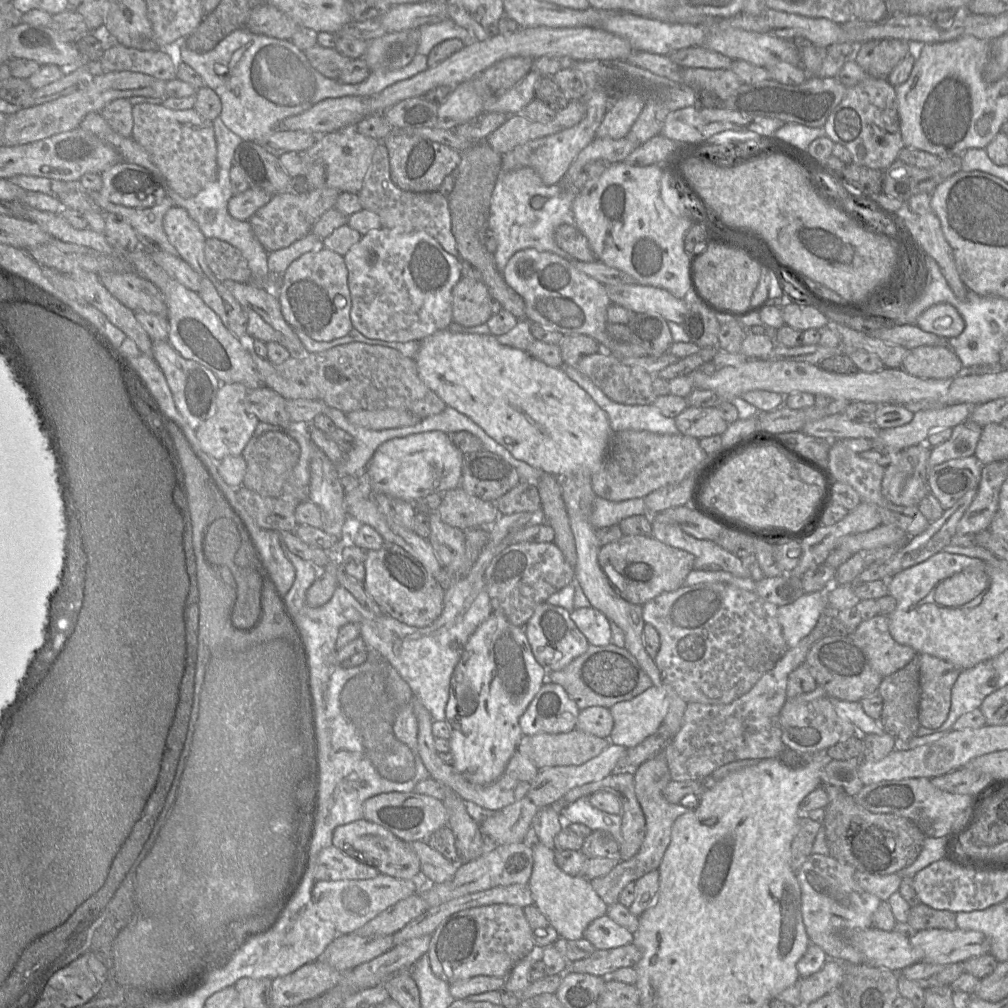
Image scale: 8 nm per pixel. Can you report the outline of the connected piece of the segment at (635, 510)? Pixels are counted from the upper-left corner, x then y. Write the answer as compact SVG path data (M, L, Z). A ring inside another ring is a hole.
M597 496L591 510L590 521L596 529L618 524L621 520L647 514L644 498L614 502Z

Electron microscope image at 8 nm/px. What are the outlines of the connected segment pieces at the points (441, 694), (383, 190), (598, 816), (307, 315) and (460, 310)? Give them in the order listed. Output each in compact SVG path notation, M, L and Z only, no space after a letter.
M542 508L533 512L500 515L489 526L489 540L469 573L454 580L445 590L443 609L438 618L425 627L409 626L387 614L375 615L364 609L365 617L357 623L360 637L369 650L377 651L397 670L417 697L430 712L434 721L445 720L449 699L450 681L470 636L492 613L493 606L486 589L485 571L492 559L510 545L510 536L518 530L544 523Z
M383 142L376 146L362 188L357 195L362 209L376 213L381 220L382 227L398 232L425 232L433 237L446 252L458 256L447 198L438 191L414 193L397 187L390 179L389 155Z
M581 797L568 804L561 810L561 817L564 823L581 823L592 831L605 830L619 844L621 843L621 815L610 814L595 808L591 805L588 797Z
M325 247L301 255L287 267L282 274L278 301L285 321L295 331L303 331L315 341L332 341L353 329L350 320L352 300L344 258Z
M462 277L452 288L452 321L473 327L491 317L491 294L481 280Z

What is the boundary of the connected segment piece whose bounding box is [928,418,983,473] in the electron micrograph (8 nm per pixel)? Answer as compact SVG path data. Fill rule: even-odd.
M970 418L955 426L949 440L931 448L928 473L931 468L945 461L974 456L982 429Z

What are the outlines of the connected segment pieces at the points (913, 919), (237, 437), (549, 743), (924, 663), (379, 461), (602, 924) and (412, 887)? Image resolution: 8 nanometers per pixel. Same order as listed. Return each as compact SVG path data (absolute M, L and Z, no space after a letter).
M923 903L910 908L907 923L917 931L933 928L947 930L958 928L955 912L937 910Z
M241 383L221 384L214 410L196 430L202 450L218 461L227 456L241 455L260 420L248 411L248 389Z
M575 728L566 733L523 735L517 749L542 770L554 766L581 765L599 755L609 744L609 738L597 737Z
M929 654L918 655L918 720L920 726L934 729L947 719L951 705L951 689L963 669Z
M429 431L393 438L375 450L366 465L373 494L387 494L416 502L431 493L444 493L460 486L464 454L442 431Z
M605 914L587 926L584 937L591 942L596 950L604 950L632 943L634 934Z
M384 874L365 880L317 881L312 899L322 919L332 922L339 935L354 934L377 915L421 890L422 877L402 880Z

